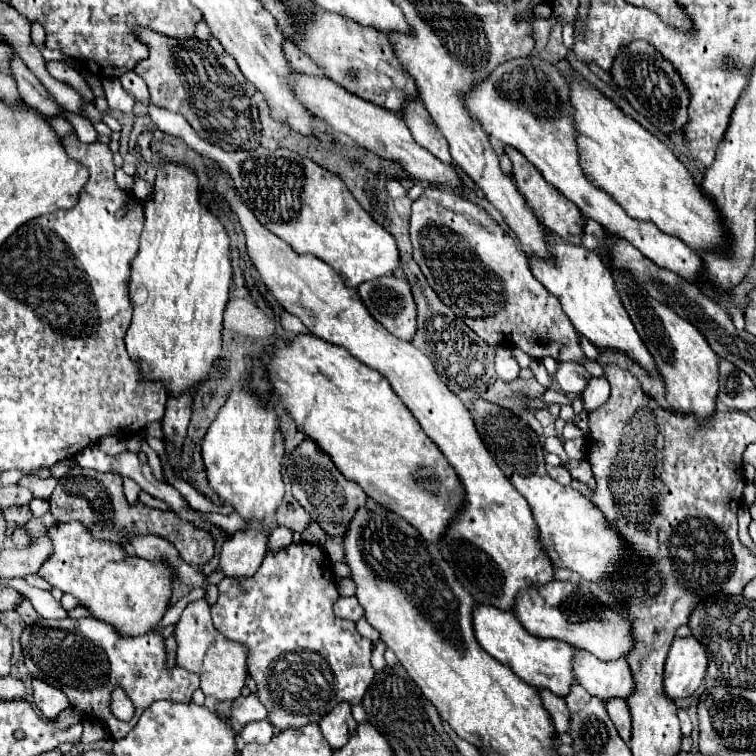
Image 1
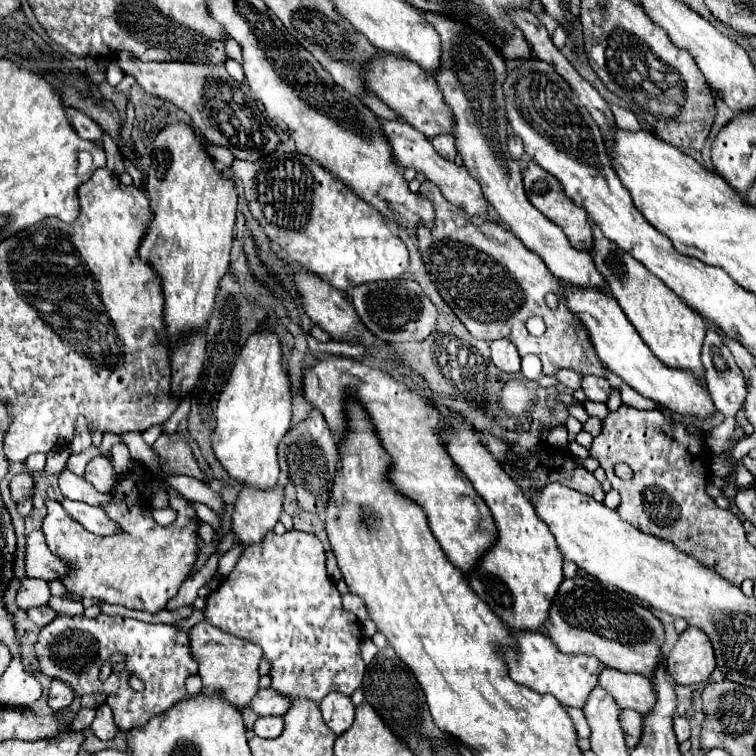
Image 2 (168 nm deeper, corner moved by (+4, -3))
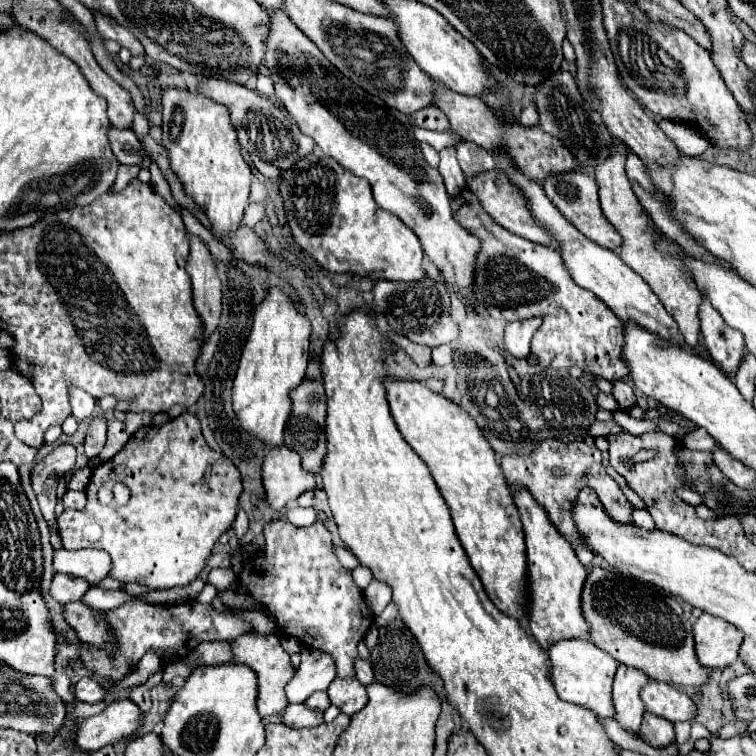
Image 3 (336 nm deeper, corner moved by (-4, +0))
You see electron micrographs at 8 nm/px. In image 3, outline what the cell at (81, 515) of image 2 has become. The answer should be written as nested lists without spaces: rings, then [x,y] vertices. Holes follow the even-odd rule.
[[[68,490],[62,500],[64,500],[64,506],[66,506],[66,508],[76,508],[76,510],[80,510],[80,508],[84,508],[84,504],[86,504],[86,492]]]

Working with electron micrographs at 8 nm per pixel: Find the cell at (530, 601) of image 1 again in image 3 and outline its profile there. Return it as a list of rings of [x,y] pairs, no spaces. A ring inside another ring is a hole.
[[[594,566],[582,592],[582,612],[590,624],[588,638],[620,664],[638,668],[652,680],[702,686],[708,678],[708,670],[700,668],[696,660],[692,622],[686,618],[676,598],[668,596],[666,600],[664,596],[668,594],[652,584]]]

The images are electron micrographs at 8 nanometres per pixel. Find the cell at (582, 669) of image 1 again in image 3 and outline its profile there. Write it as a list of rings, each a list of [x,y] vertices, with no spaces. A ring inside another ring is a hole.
[[[648,680],[648,684],[640,692],[640,698],[648,712],[666,718],[672,724],[692,720],[696,714],[696,704],[680,688],[668,682]]]

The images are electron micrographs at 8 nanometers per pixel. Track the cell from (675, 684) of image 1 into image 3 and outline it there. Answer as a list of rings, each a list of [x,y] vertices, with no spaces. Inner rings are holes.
[[[702,614],[694,626],[694,648],[696,658],[704,668],[726,668],[738,658],[742,632],[732,624],[718,620],[710,614]]]

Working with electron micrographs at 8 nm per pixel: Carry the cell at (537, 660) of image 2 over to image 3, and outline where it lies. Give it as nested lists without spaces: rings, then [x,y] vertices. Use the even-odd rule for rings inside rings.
[[[560,640],[546,650],[550,660],[550,680],[558,692],[558,696],[566,702],[580,704],[600,718],[612,718],[612,680],[618,668],[618,662],[608,652],[594,646],[590,640]]]

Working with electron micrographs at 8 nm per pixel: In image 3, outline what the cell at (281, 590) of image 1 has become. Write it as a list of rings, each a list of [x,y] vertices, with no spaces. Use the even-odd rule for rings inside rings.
[[[272,520],[264,526],[264,538],[266,546],[262,552],[246,560],[240,572],[240,584],[244,592],[252,596],[264,614],[276,622],[282,636],[296,638],[302,646],[332,656],[336,664],[336,678],[354,678],[354,660],[358,658],[356,646],[360,640],[364,640],[370,626],[374,624],[374,614],[364,604],[362,590],[354,584],[350,570],[340,566],[328,530],[322,522],[314,522],[308,528],[294,528],[286,520]]]

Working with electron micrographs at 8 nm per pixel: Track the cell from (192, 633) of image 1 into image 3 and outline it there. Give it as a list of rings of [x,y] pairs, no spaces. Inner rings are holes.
[[[246,632],[230,642],[232,654],[236,664],[244,664],[256,672],[258,678],[258,700],[256,708],[260,716],[272,716],[272,714],[282,714],[282,710],[288,706],[284,686],[286,682],[294,676],[294,668],[290,666],[290,656],[282,650],[280,638],[276,634],[258,634],[258,632]]]

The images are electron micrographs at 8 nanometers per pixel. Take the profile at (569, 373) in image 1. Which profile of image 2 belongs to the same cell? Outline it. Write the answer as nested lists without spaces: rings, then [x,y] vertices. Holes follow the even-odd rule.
[[[586,375],[584,381],[582,381],[582,389],[586,391],[586,397],[590,401],[600,401],[600,403],[606,403],[610,393],[616,389],[612,387],[606,379],[602,377],[592,377],[592,375]]]

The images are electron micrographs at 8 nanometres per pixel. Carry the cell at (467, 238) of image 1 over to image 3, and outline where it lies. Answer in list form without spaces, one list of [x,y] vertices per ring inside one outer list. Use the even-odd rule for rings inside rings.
[[[470,190],[460,192],[458,196],[450,196],[452,212],[456,220],[460,222],[462,228],[468,228],[474,236],[480,238],[482,248],[476,254],[476,268],[474,268],[474,304],[478,306],[478,312],[494,318],[494,320],[504,320],[504,322],[514,322],[514,320],[528,320],[528,318],[542,318],[542,326],[536,330],[532,338],[532,354],[538,356],[538,362],[542,368],[568,368],[568,366],[578,366],[582,370],[590,370],[596,376],[602,376],[610,382],[626,378],[628,376],[628,366],[622,360],[622,344],[624,344],[624,324],[622,320],[604,304],[600,302],[592,292],[580,288],[564,268],[560,260],[560,252],[534,244],[526,238],[520,238],[502,226],[498,226],[480,206],[476,196]]]

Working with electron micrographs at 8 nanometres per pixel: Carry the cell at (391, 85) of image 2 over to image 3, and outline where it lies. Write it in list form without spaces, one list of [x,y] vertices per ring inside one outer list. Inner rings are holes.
[[[436,80],[434,82],[434,106],[440,108],[448,122],[450,122],[450,128],[462,138],[462,140],[468,140],[468,142],[474,142],[486,150],[490,148],[498,148],[498,146],[504,146],[512,160],[516,162],[516,166],[530,178],[530,180],[544,180],[548,174],[560,174],[560,172],[570,172],[576,168],[576,162],[570,154],[570,150],[554,136],[550,134],[544,134],[540,130],[540,126],[534,126],[534,128],[522,128],[520,122],[516,124],[504,124],[502,120],[498,120],[496,114],[492,114],[492,110],[482,102],[478,100],[476,96],[464,96],[464,94],[458,94],[458,92],[452,92],[446,84],[440,84]]]

